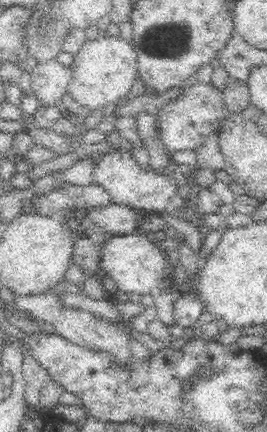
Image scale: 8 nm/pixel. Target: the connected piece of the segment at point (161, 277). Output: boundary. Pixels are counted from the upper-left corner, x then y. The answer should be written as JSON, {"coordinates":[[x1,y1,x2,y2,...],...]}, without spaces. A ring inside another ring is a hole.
{"coordinates":[[147,233,110,236,104,244,101,255,101,268,105,277,113,280,122,295,151,293,168,281,169,272,165,265,164,252,159,244]]}

